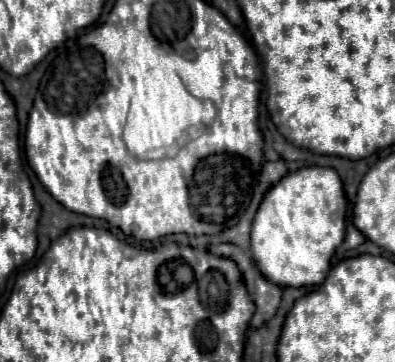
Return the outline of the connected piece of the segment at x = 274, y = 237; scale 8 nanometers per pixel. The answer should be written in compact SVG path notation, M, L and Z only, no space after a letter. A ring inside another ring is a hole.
M300 168L284 176L264 196L252 222L252 258L262 276L276 286L322 284L334 250L344 240L346 198L334 168Z

